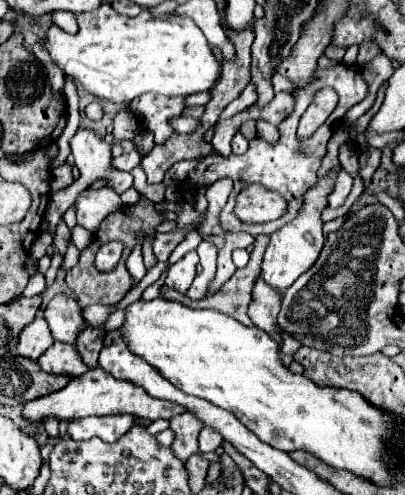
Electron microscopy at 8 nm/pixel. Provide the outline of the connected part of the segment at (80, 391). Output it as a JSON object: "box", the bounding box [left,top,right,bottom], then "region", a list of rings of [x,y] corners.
{"box":[24,367,186,423],"region":[[[94,367],[88,373],[70,379],[70,383],[64,389],[50,393],[46,397],[38,397],[24,405],[24,417],[30,423],[42,423],[42,417],[46,415],[54,415],[60,421],[70,421],[70,419],[88,417],[88,415],[120,415],[120,413],[130,413],[146,421],[156,421],[156,419],[170,419],[178,413],[186,413],[186,409],[170,401],[150,397],[140,385],[116,379],[108,375],[102,367]]]}

